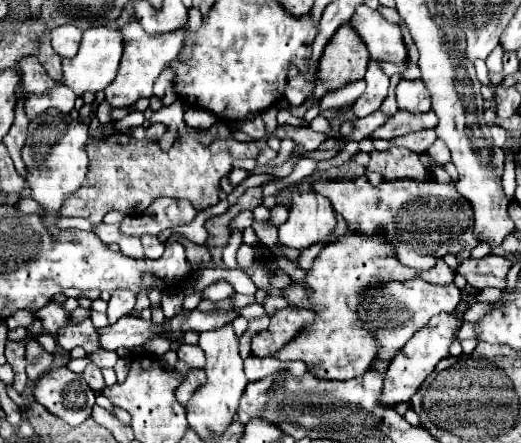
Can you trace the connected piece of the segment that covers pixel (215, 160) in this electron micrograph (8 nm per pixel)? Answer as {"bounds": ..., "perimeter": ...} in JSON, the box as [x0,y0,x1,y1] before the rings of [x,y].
{"bounds":[61,133,259,225],"perimeter":[[[121,133],[113,137],[115,141],[111,139],[111,135],[87,141],[87,179],[83,187],[77,189],[71,199],[67,199],[61,215],[85,217],[97,225],[109,211],[141,215],[151,205],[151,201],[158,197],[189,199],[197,209],[205,209],[219,201],[219,183],[231,171],[233,161],[259,155],[255,141],[237,141],[233,137],[215,137],[211,145],[203,145],[199,139],[191,137],[185,143],[173,143],[167,153],[163,153],[155,141],[139,141],[129,135],[123,137]]]}

